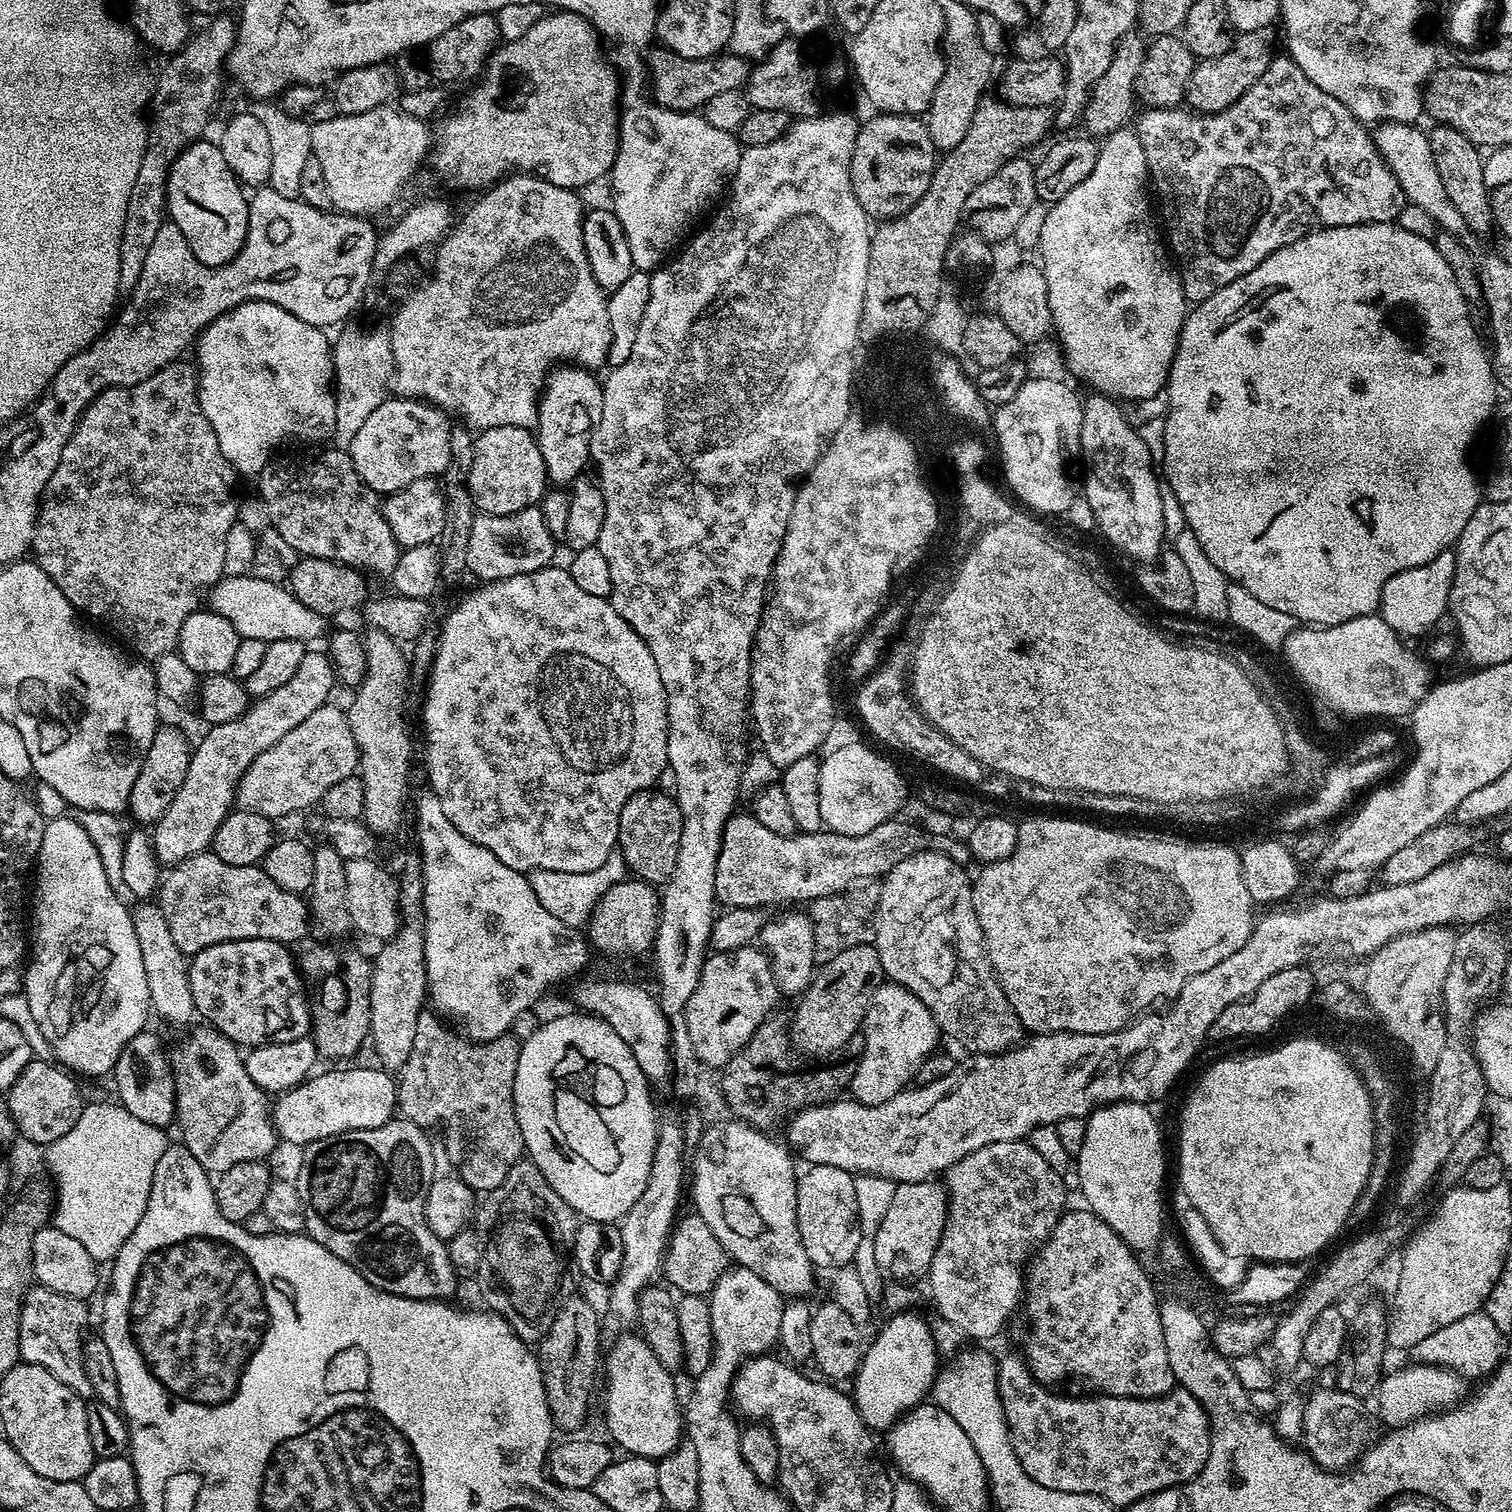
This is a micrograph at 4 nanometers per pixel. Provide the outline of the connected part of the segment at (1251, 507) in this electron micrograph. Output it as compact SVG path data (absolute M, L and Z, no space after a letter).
M1389 222L1389 223L1386 223L1386 224L1355 224L1355 225L1354 225L1354 226L1334 226L1334 227L1333 227L1333 228L1319 228L1319 229L1318 229L1318 231L1317 231L1317 232L1311 232L1311 233L1310 233L1310 234L1306 234L1306 235L1305 235L1305 236L1303 236L1303 237L1302 237L1302 238L1298 238L1298 242L1290 242L1290 246L1282 246L1282 250L1274 250L1274 254L1270 254L1270 258L1266 258L1266 259L1265 259L1265 260L1263 260L1263 261L1262 261L1262 262L1258 262L1258 266L1254 266L1254 270L1250 270L1250 274L1242 274L1242 278L1234 278L1234 282L1230 282L1230 283L1229 283L1229 284L1227 284L1227 285L1226 285L1226 286L1222 286L1222 287L1221 287L1221 288L1219 288L1219 290L1217 290L1217 292L1215 292L1215 293L1214 293L1214 294L1210 294L1210 298L1206 298L1206 299L1205 299L1205 300L1201 300L1201 301L1199 301L1199 303L1197 303L1197 304L1196 304L1196 305L1195 305L1195 307L1193 307L1193 308L1192 308L1192 309L1191 309L1191 311L1189 311L1189 313L1188 313L1188 315L1187 315L1187 316L1185 316L1185 318L1184 318L1184 325L1183 325L1183 326L1182 326L1182 330L1181 330L1181 331L1180 331L1180 341L1179 341L1179 342L1178 342L1178 346L1177 346L1177 347L1176 347L1176 353L1175 353L1175 354L1174 354L1174 362L1173 362L1173 363L1172 363L1172 365L1171 365L1171 366L1170 366L1170 370L1169 370L1169 371L1168 371L1168 382L1167 382L1167 385L1166 385L1166 391L1167 391L1167 394L1168 394L1168 409L1167 409L1167 415L1166 415L1166 416L1164 416L1164 418L1163 418L1163 420L1162 420L1162 425L1164 425L1164 472L1163 472L1163 468L1162 468L1162 476L1163 476L1163 479L1164 479L1164 480L1165 480L1165 481L1166 481L1166 488L1167 488L1167 491L1168 491L1168 492L1169 492L1169 493L1170 493L1170 496L1171 496L1171 492L1170 492L1170 491L1172 491L1172 496L1173 496L1173 498L1174 498L1174 499L1176 499L1176 504L1177 504L1177 506L1178 506L1178 507L1180 507L1180 512L1181 512L1181 514L1182 514L1182 515L1184 515L1184 520L1185 520L1185 522L1183 522L1183 523L1184 523L1184 524L1185 524L1185 525L1186 525L1186 528L1187 528L1187 529L1188 529L1188 530L1190 530L1190 531L1193 531L1193 532L1194 532L1194 534L1196 534L1196 535L1197 535L1197 538L1198 538L1198 541L1199 541L1199 542L1201 542L1201 544L1202 544L1202 548L1203 548L1203 549L1204 549L1204 551L1205 551L1205 552L1206 552L1206 554L1207 554L1207 556L1208 556L1208 558L1210 558L1210 560L1211 560L1211 562L1214 562L1214 565L1215 565L1215 566L1217 566L1217 568L1218 568L1218 570L1220 570L1220 571L1222 571L1222 572L1224 572L1224 573L1225 573L1225 575L1226 575L1226 576L1227 576L1227 577L1228 577L1228 579L1229 579L1229 581L1232 581L1232 582L1235 582L1235 583L1237 583L1237 584L1241 584L1241 586L1242 586L1242 587L1244 587L1244 588L1245 588L1245 589L1246 589L1246 590L1250 590L1250 594L1254 594L1254 598L1258 598L1258 602L1262 602L1262 603L1264 603L1264 604L1265 604L1265 605L1266 605L1266 606L1274 606L1274 610L1282 610L1282 614L1290 614L1290 615L1291 615L1291 616L1293 616L1293 618L1295 618L1295 620L1297 620L1297 621L1298 621L1298 622L1299 622L1299 623L1300 623L1300 624L1301 624L1301 625L1304 625L1304 626L1319 626L1319 627L1321 627L1321 628L1329 628L1329 627L1330 627L1330 626L1334 626L1334 625L1335 625L1335 624L1341 624L1341 623L1342 623L1342 622L1350 622L1350 621L1351 621L1351 620L1353 620L1353 619L1354 619L1354 618L1362 618L1362 617L1363 617L1363 616L1371 616L1371 615L1373 615L1373 613L1375 613L1375 612L1376 612L1376 611L1377 611L1377 609L1379 609L1379 607L1380 607L1380 599L1381 599L1381 598L1382 598L1382 590L1383 590L1383 587L1384 587L1384 586L1386 586L1386 582L1387 582L1387 580L1388 580L1388 579L1389 579L1389 578L1391 578L1391 576L1392 576L1392 575L1396 575L1396 574L1398 574L1398 573L1399 573L1399 572L1400 572L1400 571L1406 571L1406 570L1410 570L1410 569L1411 569L1411 568L1412 568L1412 567L1420 567L1420 566L1422 566L1422 565L1423 565L1423 564L1427 564L1427 563L1428 563L1428 562L1430 562L1430 561L1431 561L1431 560L1432 560L1432 559L1434 559L1434 558L1438 558L1438 556L1439 556L1439 555L1440 555L1440 554L1442 554L1442 553L1443 553L1443 552L1447 552L1447 551L1449 551L1449 549L1451 549L1451 548L1452 548L1452 547L1453 547L1453 545L1455 545L1455 543L1456 543L1456 541L1457 541L1457 540L1459 540L1459 538L1460 538L1460 535L1461 535L1461 534L1462 534L1462 530L1466 530L1466 522L1470 522L1470 514L1474 514L1474 510L1475 510L1475 509L1476 509L1476 507L1478 507L1478 505L1479 505L1479 504L1481 504L1481 502L1482 502L1482 484L1481 484L1481 481L1479 481L1479 482L1478 482L1478 481L1476 481L1476 472L1475 472L1475 470L1474 470L1474 469L1472 469L1472 464L1471 464L1471 462L1470 462L1470 461L1468 461L1468 451L1470 451L1470 450L1471 450L1471 448L1472 448L1472 443L1474 443L1474 442L1475 442L1475 440L1476 440L1476 435L1478 435L1478 434L1479 434L1479 432L1480 432L1480 427L1482 427L1482 426L1483 426L1483 424L1484 424L1484 427L1485 427L1485 425L1487 425L1487 424L1488 424L1488 423L1489 423L1489 420L1490 420L1490 417L1491 417L1491 415L1492 415L1492 413L1493 413L1493 411L1494 411L1494 409L1495 409L1495 407L1496 407L1496 405L1497 405L1497 403L1498 403L1498 395L1497 395L1497 396L1496 396L1496 388L1497 388L1497 389L1498 389L1498 381L1497 381L1497 378L1496 378L1496 374L1495 374L1495 371L1494 371L1494 365L1493 365L1493 363L1492 363L1492 361L1491 361L1491 359L1490 359L1490 356L1489 356L1489 353L1488 353L1488 352L1487 352L1487 351L1486 351L1486 344L1485 344L1485 341L1484 341L1484 344L1483 344L1483 342L1482 342L1482 341L1480 341L1480 340L1483 340L1483 339L1482 339L1482 336L1481 336L1481 333L1479 333L1479 332L1476 332L1476 331L1475 331L1475 330L1474 330L1474 326L1472 326L1472 325L1471 325L1471 320L1470 320L1470 318L1469 318L1469 317L1468 317L1468 314L1467 314L1467 308L1468 308L1468 304L1467 304L1467 302L1466 302L1466 300L1465 300L1465 298L1464 298L1464 296L1463 296L1463 294L1462 294L1462 292L1461 292L1461 291L1460 291L1460 289L1459 289L1459 288L1458 288L1458 282L1456 282L1456 281L1455 281L1455 278L1454 278L1454 273L1453 273L1453 271L1452 271L1452 270L1450 270L1450 266L1448 266L1448 265L1447 265L1447 262L1446 262L1446 261L1445 261L1445 259L1444 259L1444 258L1442 258L1442 256L1441 256L1441 255L1440 255L1440 253L1439 253L1439 252L1438 252L1438 250L1437 250L1437 249L1436 249L1436 247L1435 247L1435 245L1434 245L1434 244L1433 244L1433 241L1432 241L1432 240L1427 240L1427 239L1426 239L1426 238L1422 238L1422 237L1421 237L1421 236L1419 236L1419 235L1418 235L1418 234L1410 234L1410 230L1402 230L1402 229L1401 229L1401 228L1400 228L1400 225L1399 225L1399 223L1396 223L1396 222Z

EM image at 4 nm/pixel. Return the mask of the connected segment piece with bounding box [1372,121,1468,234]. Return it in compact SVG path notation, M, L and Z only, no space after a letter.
M1396 121L1379 123L1375 127L1377 129L1373 129L1372 136L1377 150L1380 151L1380 157L1384 159L1384 165L1392 171L1394 178L1398 178L1407 203L1426 210L1426 214L1430 214L1430 218L1434 218L1436 225L1443 231L1455 234L1467 233L1468 227L1462 214L1458 214L1454 202L1450 202L1446 190L1442 187L1438 166L1434 166L1434 150L1430 150L1428 132L1420 131L1416 127L1418 126L1414 124Z

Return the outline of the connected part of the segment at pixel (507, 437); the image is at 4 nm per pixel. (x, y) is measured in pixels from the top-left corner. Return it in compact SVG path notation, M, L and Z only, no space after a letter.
M494 426L485 428L475 437L474 464L468 471L468 489L472 495L473 505L486 514L514 514L523 508L539 505L550 481L540 448L536 444L535 435L529 429L518 426Z

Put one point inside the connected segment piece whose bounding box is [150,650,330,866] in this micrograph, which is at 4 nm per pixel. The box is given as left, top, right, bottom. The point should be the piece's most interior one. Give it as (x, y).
(217, 765)

